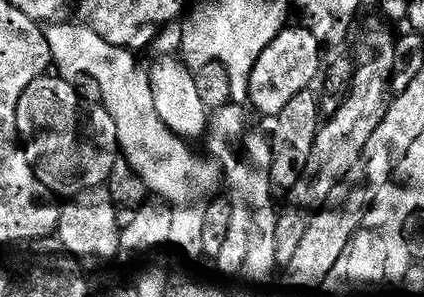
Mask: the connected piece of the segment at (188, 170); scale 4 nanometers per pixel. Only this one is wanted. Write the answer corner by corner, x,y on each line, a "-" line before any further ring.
66,20
52,23
46,27
46,40
49,42
50,54
52,63
55,65
56,73
64,79
73,79
73,77
81,72
85,72
93,77
96,80
99,80
99,83
102,87
102,104
103,106
109,110
110,116
114,120
114,125
117,126
117,134
118,134
118,144
119,149
121,151
122,157
129,161
129,163
137,170
137,174
141,175
142,181
145,182
148,191
155,195
158,199
161,199
164,203
167,204
169,208
171,208
173,212
173,225
170,231
170,245
172,247
179,248
189,248
192,244
195,246
200,245
204,236
204,226
205,226
205,217
207,213
207,208
209,206
210,201
214,198
214,196
218,193
218,186
222,185
223,182
223,169
221,170
219,164
215,160
211,160
209,158
205,158
199,154
194,154
191,150
190,144
184,137
178,135
177,133
170,130
169,127
161,120
160,115
157,114
157,104
154,101
153,90
151,84
151,76
148,67
144,64
144,66
137,60
135,60
134,56
136,56
130,49
113,46
112,43
106,42
96,31
94,31
91,26
85,22
78,22
79,24
71,24
69,22
65,22

